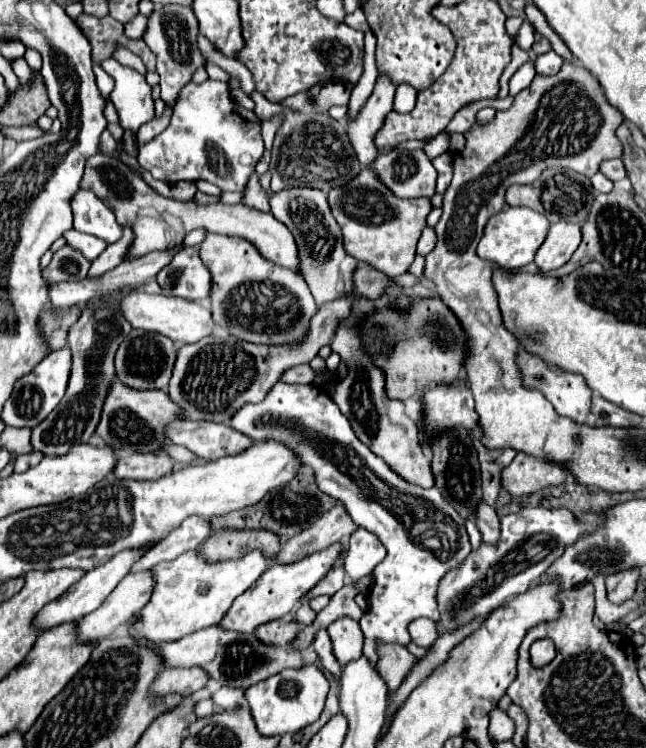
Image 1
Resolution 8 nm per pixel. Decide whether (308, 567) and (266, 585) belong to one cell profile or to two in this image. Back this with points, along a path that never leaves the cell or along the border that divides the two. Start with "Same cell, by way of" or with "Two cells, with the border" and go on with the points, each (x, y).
Same cell, by way of (266, 580)

